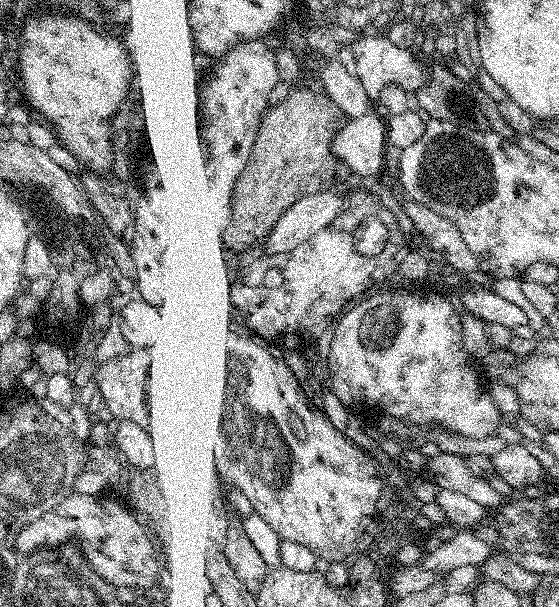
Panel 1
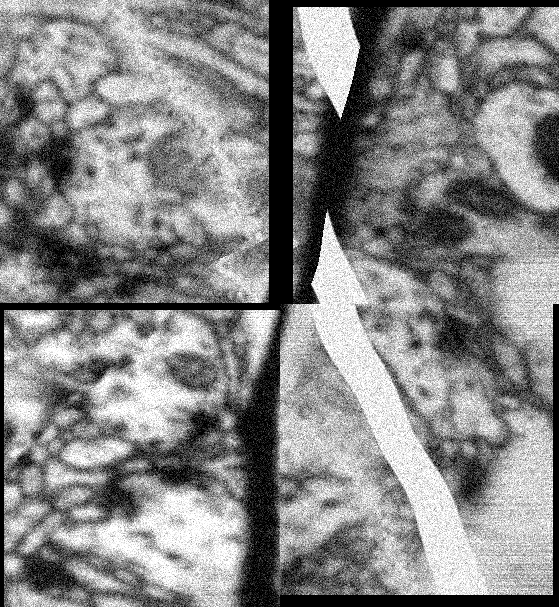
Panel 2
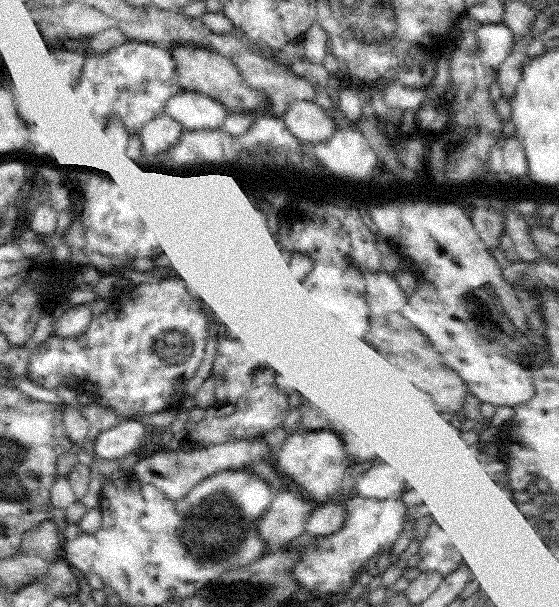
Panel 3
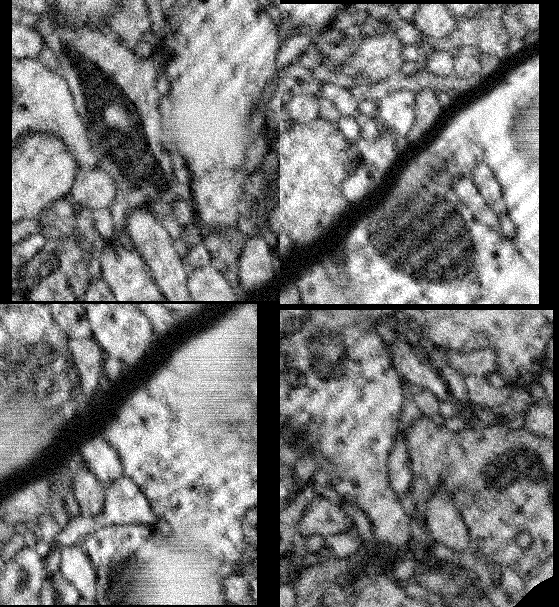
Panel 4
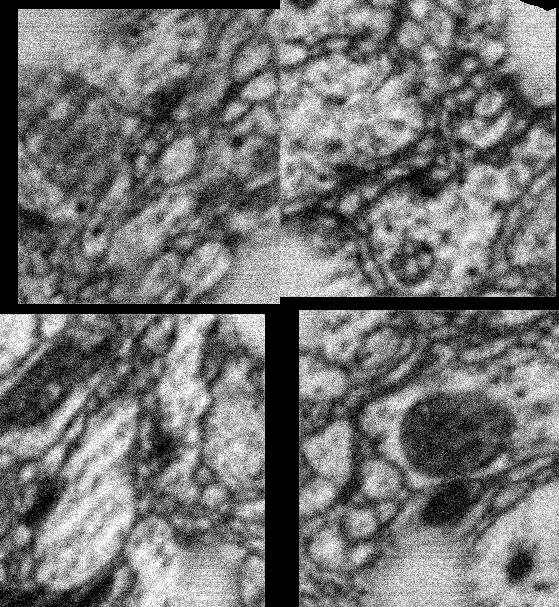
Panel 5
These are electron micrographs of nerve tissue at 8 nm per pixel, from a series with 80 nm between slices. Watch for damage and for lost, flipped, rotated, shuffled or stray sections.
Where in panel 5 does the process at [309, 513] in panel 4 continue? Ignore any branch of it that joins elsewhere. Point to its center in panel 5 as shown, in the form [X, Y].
[467, 130]

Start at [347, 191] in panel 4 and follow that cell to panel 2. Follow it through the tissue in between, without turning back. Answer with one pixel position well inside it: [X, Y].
[285, 444]

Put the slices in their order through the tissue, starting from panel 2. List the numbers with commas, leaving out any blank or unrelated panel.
2, 3, 1, 5, 4

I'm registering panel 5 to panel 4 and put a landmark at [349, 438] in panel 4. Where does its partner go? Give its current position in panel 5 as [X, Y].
[461, 211]

